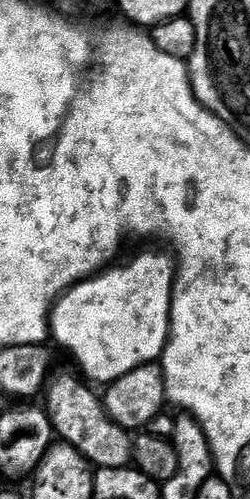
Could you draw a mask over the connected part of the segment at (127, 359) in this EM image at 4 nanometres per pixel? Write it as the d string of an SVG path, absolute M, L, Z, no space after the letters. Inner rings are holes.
M146 252L123 268L110 266L88 280L81 280L59 296L50 314L52 340L70 352L71 358L82 367L81 375L87 381L95 380L101 386L109 386L112 381L124 378L124 374L144 364L155 363L161 357L170 336L170 310L174 302L176 275L175 261L166 256L153 256Z

